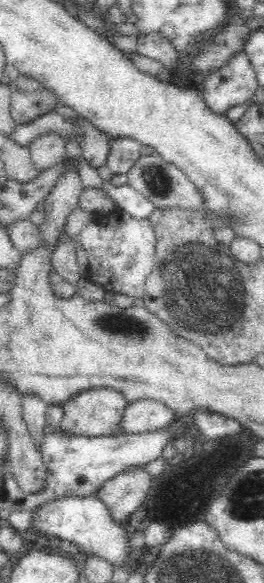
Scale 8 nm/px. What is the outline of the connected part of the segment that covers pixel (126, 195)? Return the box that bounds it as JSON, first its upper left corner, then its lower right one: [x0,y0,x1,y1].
[96,180,157,219]

